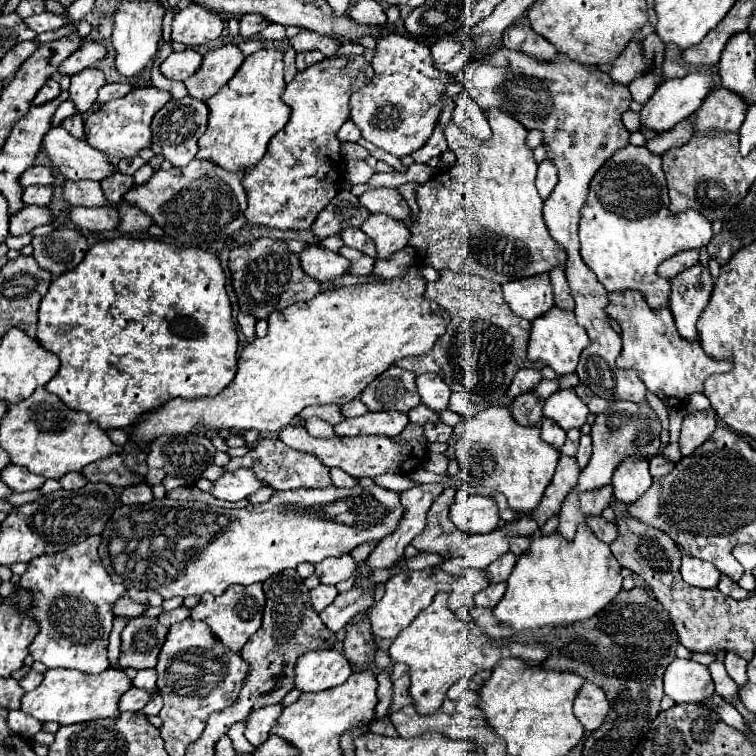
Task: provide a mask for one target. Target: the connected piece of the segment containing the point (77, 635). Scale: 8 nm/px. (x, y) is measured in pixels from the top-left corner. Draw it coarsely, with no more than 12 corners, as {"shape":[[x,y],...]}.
{"shape":[[96,534],[34,558],[30,644],[46,668],[100,674],[114,584]]}

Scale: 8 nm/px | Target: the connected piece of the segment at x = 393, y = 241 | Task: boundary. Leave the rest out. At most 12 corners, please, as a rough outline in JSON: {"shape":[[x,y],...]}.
{"shape":[[370,214],[362,232],[378,258],[390,258],[410,240],[406,224]]}

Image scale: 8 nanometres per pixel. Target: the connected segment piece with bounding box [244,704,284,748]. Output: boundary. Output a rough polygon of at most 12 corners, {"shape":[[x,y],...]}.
{"shape":[[282,704],[254,710],[244,736],[258,748],[282,714]]}

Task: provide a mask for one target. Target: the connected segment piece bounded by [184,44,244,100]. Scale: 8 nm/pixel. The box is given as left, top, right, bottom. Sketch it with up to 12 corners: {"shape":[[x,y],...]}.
{"shape":[[222,44],[204,56],[200,74],[184,82],[206,100],[236,74],[244,54]]}

